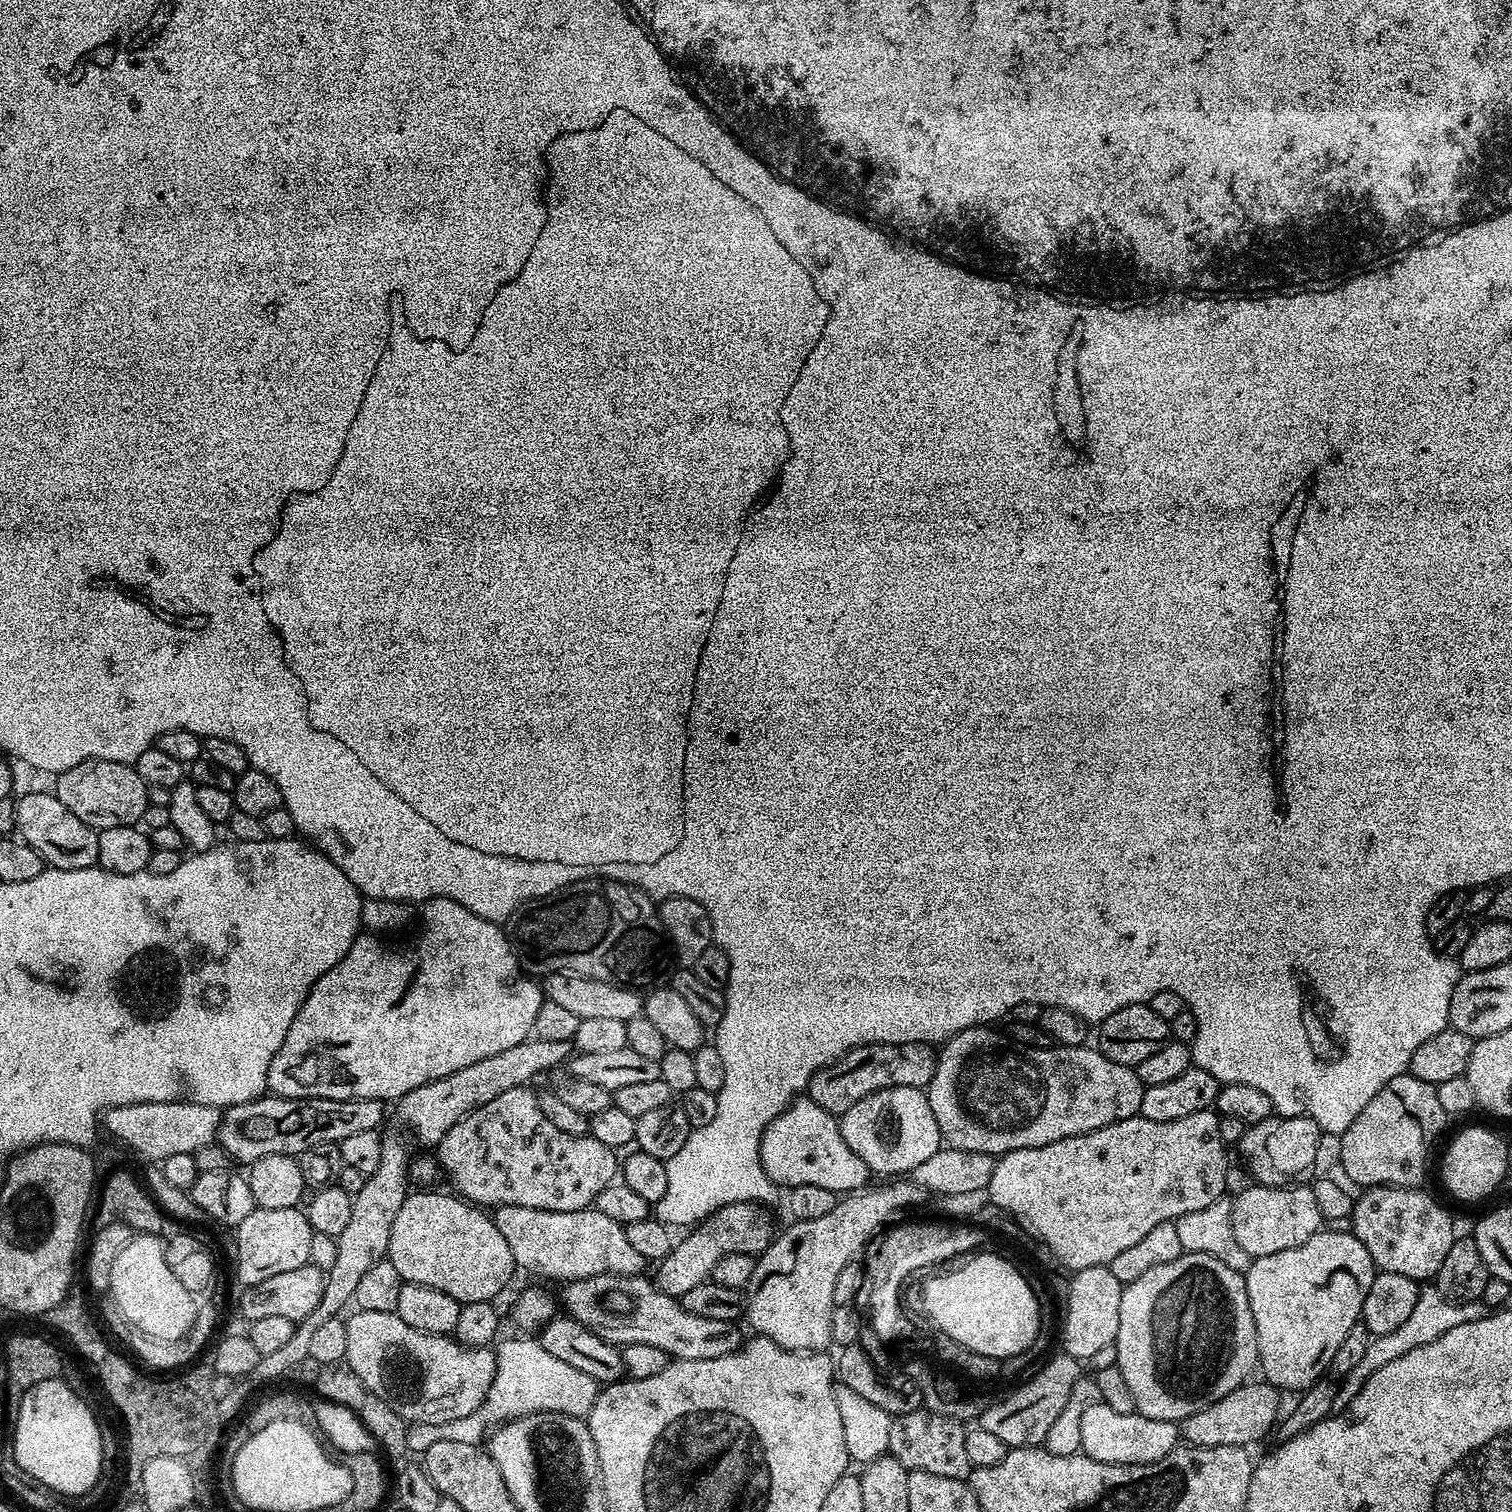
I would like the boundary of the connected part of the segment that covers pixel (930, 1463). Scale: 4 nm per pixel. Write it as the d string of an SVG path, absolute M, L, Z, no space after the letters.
M924 1406L893 1419L888 1452L909 1472L942 1474L942 1478L967 1481L973 1470L966 1454L965 1425L940 1413L928 1411Z

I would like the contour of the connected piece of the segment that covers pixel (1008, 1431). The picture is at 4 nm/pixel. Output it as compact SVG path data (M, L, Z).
M1059 1354L1045 1368L1040 1368L1025 1384L1020 1384L1009 1396L1001 1398L997 1404L989 1403L978 1419L978 1427L990 1430L997 1438L1007 1444L1009 1449L1027 1448L1043 1445L1046 1434L1050 1434L1050 1425L1058 1418L1059 1411L1066 1404L1070 1390L1074 1390L1074 1382L1082 1378L1081 1361L1073 1356Z

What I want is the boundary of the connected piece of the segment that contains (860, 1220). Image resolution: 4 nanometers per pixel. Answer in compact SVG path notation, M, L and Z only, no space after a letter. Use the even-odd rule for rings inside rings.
M896 1178L885 1184L888 1184L885 1188L869 1187L837 1199L834 1210L822 1218L789 1223L789 1228L781 1236L779 1233L765 1252L759 1253L742 1300L743 1319L748 1319L755 1335L770 1338L791 1352L824 1352L832 1344L830 1318L836 1307L834 1281L842 1266L867 1249L872 1237L889 1223L891 1216L930 1196L910 1178Z

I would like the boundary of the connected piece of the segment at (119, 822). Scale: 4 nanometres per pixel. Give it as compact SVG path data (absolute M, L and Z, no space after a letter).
M83 760L78 766L70 766L70 770L59 773L55 780L54 794L58 802L62 802L62 806L66 806L70 814L82 818L82 822L97 830L110 826L139 825L144 819L144 811L148 809L149 785L145 784L142 778L138 778L135 767L131 763L123 760Z

